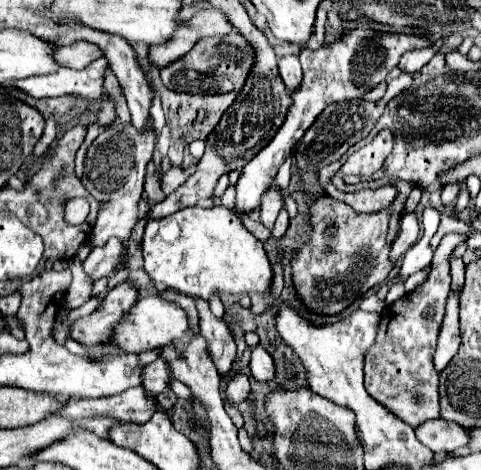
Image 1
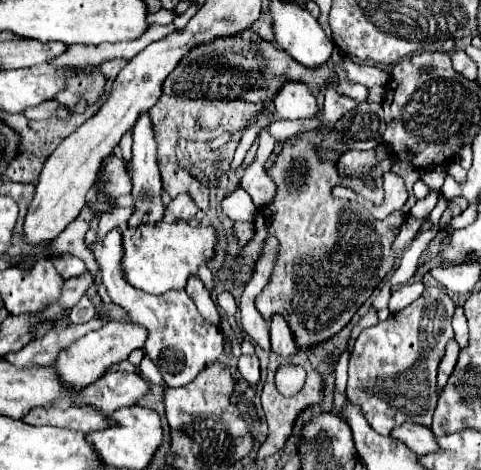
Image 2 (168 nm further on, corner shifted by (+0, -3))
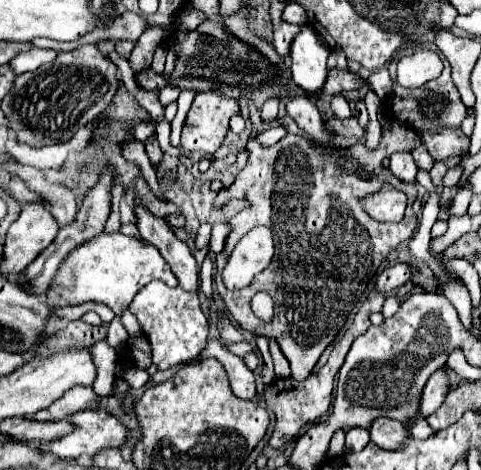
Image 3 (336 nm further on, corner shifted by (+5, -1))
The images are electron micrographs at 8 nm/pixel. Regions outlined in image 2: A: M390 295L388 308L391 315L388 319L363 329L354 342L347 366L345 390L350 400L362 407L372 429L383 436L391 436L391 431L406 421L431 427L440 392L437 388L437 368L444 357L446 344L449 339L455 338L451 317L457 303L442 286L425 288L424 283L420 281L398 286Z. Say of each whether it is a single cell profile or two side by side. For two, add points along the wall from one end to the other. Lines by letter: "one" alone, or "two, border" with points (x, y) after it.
A: two, border (425, 288), (413, 301), (391, 313)

